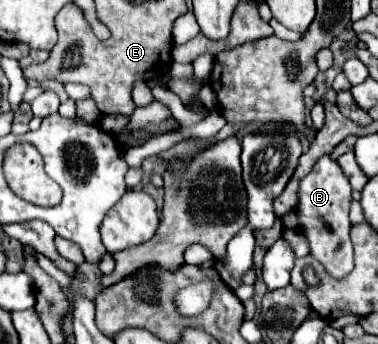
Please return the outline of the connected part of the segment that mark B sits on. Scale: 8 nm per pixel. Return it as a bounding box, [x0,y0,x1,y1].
[297,157,353,277]

